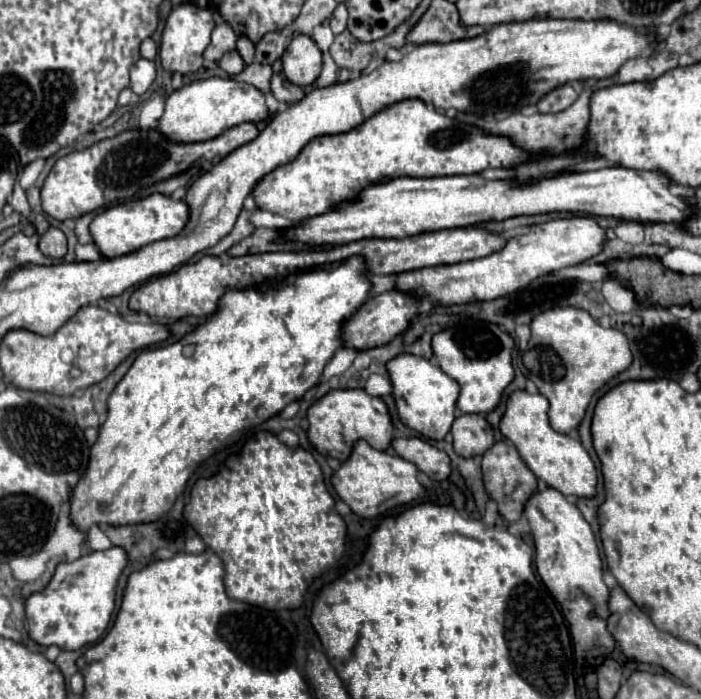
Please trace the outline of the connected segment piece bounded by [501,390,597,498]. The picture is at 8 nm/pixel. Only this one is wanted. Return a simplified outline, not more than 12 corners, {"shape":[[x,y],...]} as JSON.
{"shape":[[513,392],[501,432],[563,496],[593,498],[597,468],[549,424],[541,394]]}

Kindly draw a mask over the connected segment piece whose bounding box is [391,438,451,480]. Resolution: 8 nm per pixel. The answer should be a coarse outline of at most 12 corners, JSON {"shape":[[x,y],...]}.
{"shape":[[395,438],[401,458],[431,480],[449,478],[449,456],[421,438]]}

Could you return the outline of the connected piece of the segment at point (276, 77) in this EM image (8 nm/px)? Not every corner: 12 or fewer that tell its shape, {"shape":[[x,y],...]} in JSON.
{"shape":[[273,74],[271,92],[281,104],[295,104],[303,88]]}

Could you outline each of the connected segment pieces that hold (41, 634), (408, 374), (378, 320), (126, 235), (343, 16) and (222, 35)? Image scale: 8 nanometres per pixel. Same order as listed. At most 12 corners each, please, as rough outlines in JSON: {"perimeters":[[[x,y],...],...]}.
{"perimeters":[[[119,546],[59,564],[27,598],[29,636],[79,650],[115,610]],[[429,360],[387,362],[401,422],[443,440],[459,384]],[[369,298],[341,326],[343,346],[385,346],[407,330],[417,298]],[[151,194],[97,214],[105,258],[177,236],[189,206]],[[339,4],[331,16],[333,34],[347,28],[347,8]],[[219,22],[211,34],[205,60],[221,60],[235,50],[237,36]]]}

